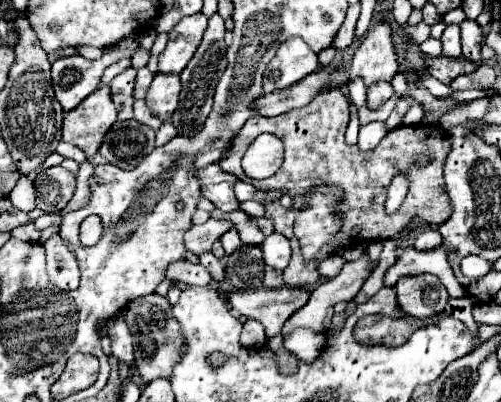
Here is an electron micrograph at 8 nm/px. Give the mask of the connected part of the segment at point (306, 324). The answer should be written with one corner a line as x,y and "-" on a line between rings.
365,252
359,260
347,262
347,264
341,268
341,272
339,272
333,280
327,280
327,282
319,284
319,286
311,292
311,298
309,298
307,306
301,308
301,310
297,310
297,312
289,318
289,322
283,326
283,336
287,336
287,334
289,334
291,330
295,330
295,328
313,328
315,332
325,332
325,330
329,330
329,324
331,324
331,318
333,318
333,306
335,306
337,302
341,302
341,300
347,300
347,302
349,302
351,298
355,298
355,294
361,290
363,282
371,276
371,272
375,270
377,264
379,264
379,262
373,262
373,260
367,256
367,252

